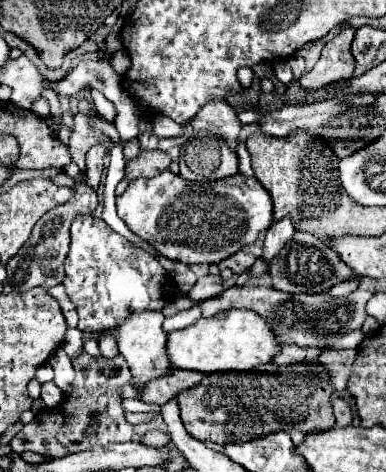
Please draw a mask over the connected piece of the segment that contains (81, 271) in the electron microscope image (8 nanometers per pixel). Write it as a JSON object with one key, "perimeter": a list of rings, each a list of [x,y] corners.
{"perimeter":[[[91,214],[75,218],[71,224],[71,248],[65,260],[65,292],[79,312],[79,330],[85,332],[103,332],[109,328],[117,328],[127,320],[133,312],[143,310],[163,310],[167,300],[165,286],[171,282],[169,272],[157,262],[157,258],[137,246],[133,246],[127,238],[113,232],[101,218],[93,218]]]}

